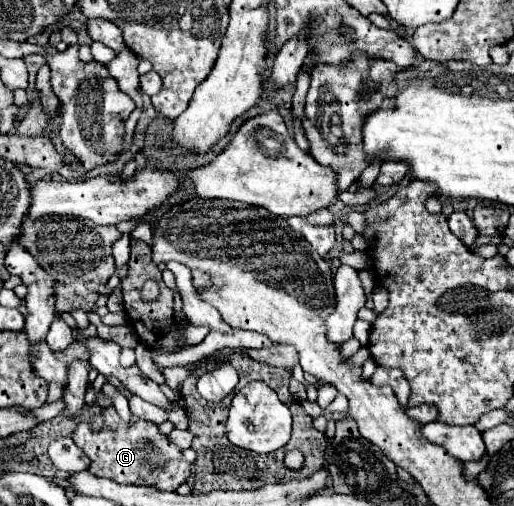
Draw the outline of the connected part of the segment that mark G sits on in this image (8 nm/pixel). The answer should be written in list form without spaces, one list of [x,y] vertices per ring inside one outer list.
[[[112,406],[104,410],[104,430],[92,432],[92,428],[88,428],[88,424],[78,424],[76,430],[72,432],[72,440],[90,458],[88,470],[92,474],[102,476],[102,478],[110,478],[120,484],[138,484],[138,486],[160,488],[160,490],[176,490],[182,482],[186,482],[186,478],[192,472],[192,464],[188,464],[182,458],[182,452],[174,444],[170,444],[164,434],[158,432],[156,424],[152,424],[148,420],[136,420],[136,418],[132,418],[132,422],[124,422]]]

